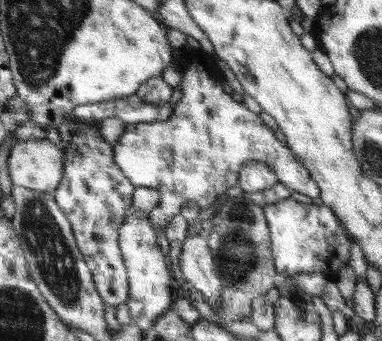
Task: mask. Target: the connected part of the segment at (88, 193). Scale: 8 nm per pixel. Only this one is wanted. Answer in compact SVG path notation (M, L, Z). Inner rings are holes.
M90 126L73 133L63 152L63 181L52 195L72 225L78 250L92 272L94 287L104 305L117 307L126 303L129 294L126 266L118 241L119 228L127 208L132 204L135 187L114 163L112 146Z

